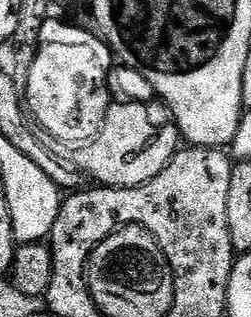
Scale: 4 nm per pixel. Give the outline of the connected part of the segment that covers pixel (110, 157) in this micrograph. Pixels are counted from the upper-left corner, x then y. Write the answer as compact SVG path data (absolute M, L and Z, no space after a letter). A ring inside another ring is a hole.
M136 101L111 103L99 136L87 148L77 149L80 151L74 161L75 169L85 175L88 173L93 183L102 186L137 186L154 180L176 155L182 139L175 122L168 120L165 126L159 126L148 109L147 105Z

